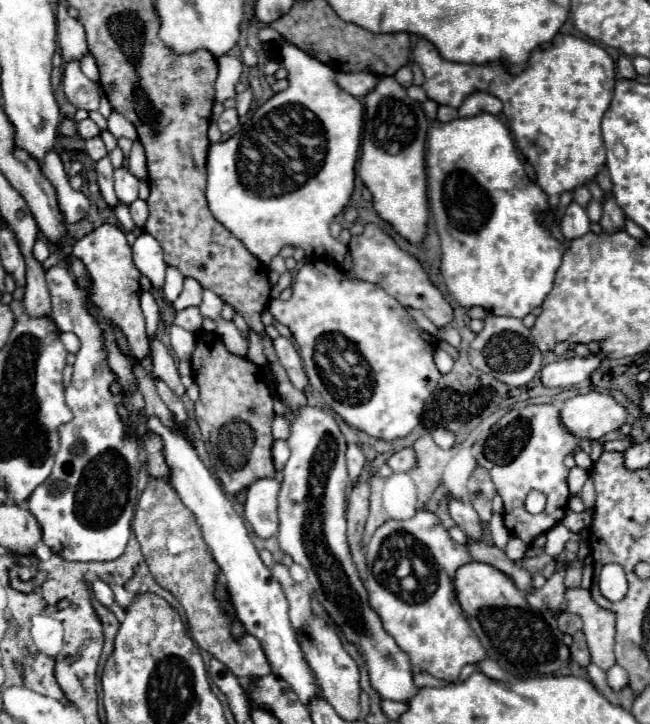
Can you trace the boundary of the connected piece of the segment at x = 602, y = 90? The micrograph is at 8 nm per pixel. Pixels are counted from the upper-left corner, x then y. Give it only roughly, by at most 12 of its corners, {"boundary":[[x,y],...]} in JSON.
{"boundary":[[572,35],[504,61],[412,55],[422,89],[458,109],[500,97],[536,183],[562,191],[604,167],[616,67]]}

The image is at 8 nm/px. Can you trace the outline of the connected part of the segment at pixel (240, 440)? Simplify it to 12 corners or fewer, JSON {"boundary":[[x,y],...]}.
{"boundary":[[196,333],[194,415],[224,491],[274,477],[264,371]]}

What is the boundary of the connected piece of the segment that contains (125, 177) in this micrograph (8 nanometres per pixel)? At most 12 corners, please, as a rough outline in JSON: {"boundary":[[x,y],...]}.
{"boundary":[[126,167],[114,169],[118,199],[138,199],[138,177]]}

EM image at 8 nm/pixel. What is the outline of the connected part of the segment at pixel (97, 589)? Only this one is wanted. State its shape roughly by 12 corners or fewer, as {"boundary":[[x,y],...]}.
{"boundary":[[102,579],[92,581],[92,591],[102,605],[112,607],[114,593]]}

